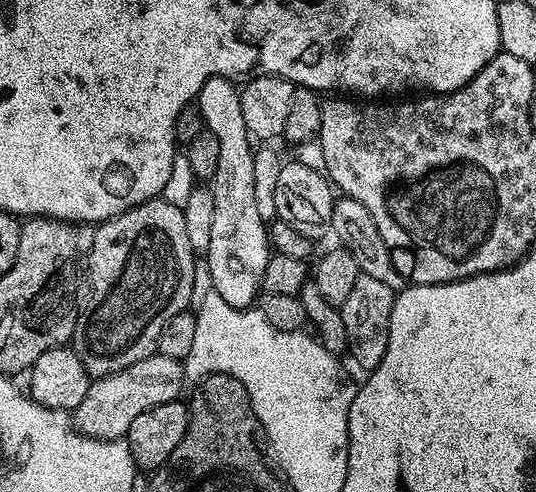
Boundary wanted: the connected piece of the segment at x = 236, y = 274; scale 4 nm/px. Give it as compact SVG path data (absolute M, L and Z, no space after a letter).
M212 77L203 83L195 104L205 121L205 129L219 139L219 167L211 178L215 199L215 220L211 222L211 243L207 254L210 263L212 292L223 295L236 309L248 309L262 292L263 271L271 256L267 222L259 217L255 204L255 152L243 123L241 89L228 77Z

